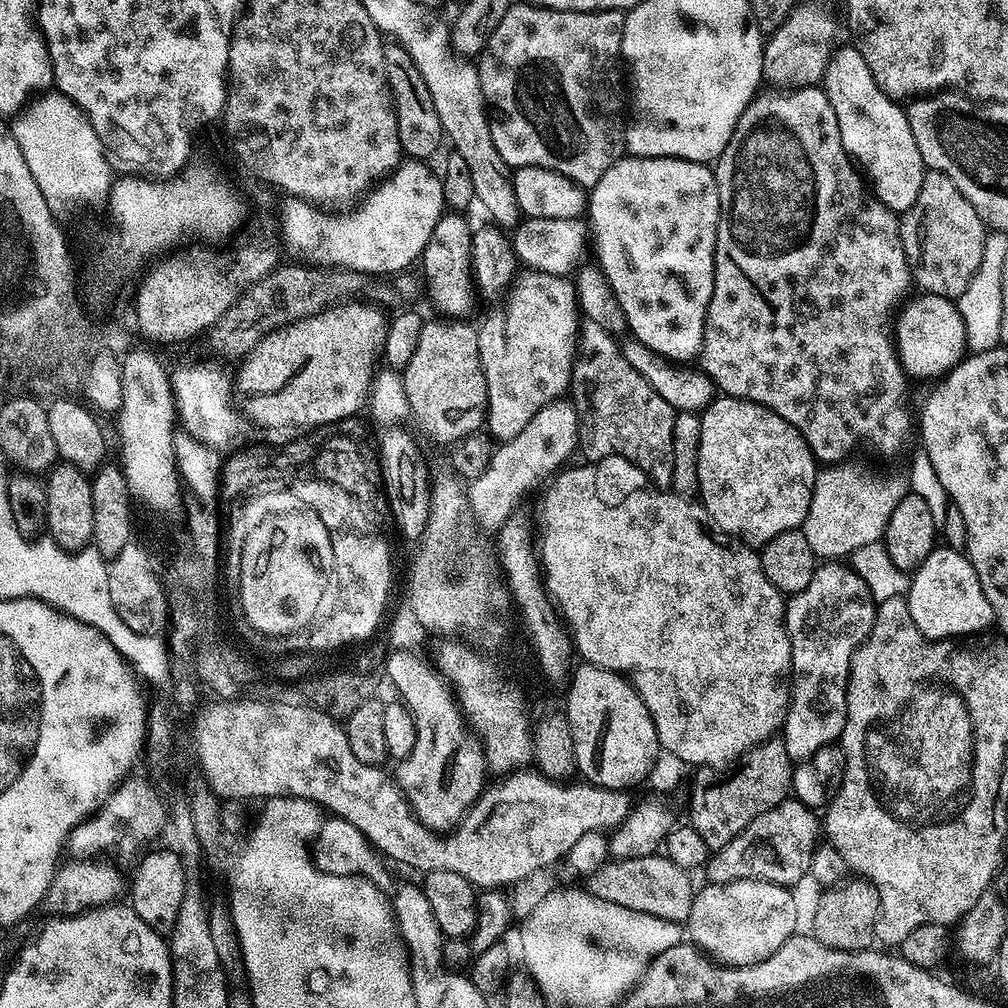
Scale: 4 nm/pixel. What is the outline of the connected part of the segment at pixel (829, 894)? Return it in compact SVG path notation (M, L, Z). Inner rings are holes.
M845 878L833 883L816 900L816 909L812 912L811 935L831 948L846 950L847 952L863 952L871 949L876 935L876 922L880 918L880 891L870 881L863 878Z

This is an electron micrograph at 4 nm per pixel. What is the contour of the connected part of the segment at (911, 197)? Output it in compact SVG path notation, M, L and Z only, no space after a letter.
M854 46L841 47L837 51L824 75L822 87L830 106L834 106L842 146L870 181L876 199L894 213L907 212L922 190L922 178L926 171L922 154L918 154L918 146L914 142L914 134L910 134L907 111L885 94L878 82L874 82L870 66L866 66L862 54Z

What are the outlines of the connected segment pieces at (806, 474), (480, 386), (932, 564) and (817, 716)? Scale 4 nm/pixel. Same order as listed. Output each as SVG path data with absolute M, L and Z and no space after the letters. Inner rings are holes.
M723 394L717 395L712 403L699 413L699 418L702 426L702 438L698 446L698 486L700 487L698 500L710 514L713 524L749 546L763 546L766 542L770 542L770 538L774 538L778 534L797 531L810 510L812 491L815 490L818 473L818 461L812 455L810 446L806 446L806 438L802 438L800 431L794 426L790 426L790 422L786 422L786 418L782 418L766 406L756 404L753 400L739 400L737 396L725 396Z
M464 318L429 319L422 326L422 338L414 358L402 369L408 411L420 428L436 440L451 442L471 432L481 431L488 410L488 395L480 351L478 331Z
M947 546L937 547L926 558L926 562L922 562L922 566L917 568L911 577L908 586L908 609L910 610L910 618L914 618L914 626L918 626L918 630L922 630L922 634L927 636L929 640L951 640L953 638L968 638L971 632L980 632L983 628L992 628L994 617L990 602L985 600L983 595L978 594L980 583L976 577L976 571L966 563L966 556L963 551L953 550ZM939 564L952 564L952 568L958 575L964 576L964 608L956 608L956 604L952 601L952 595L955 594L956 576L950 569L940 569Z
M824 562L819 565L810 578L810 586L806 590L789 595L784 609L784 625L790 638L790 695L788 697L788 713L784 719L782 739L786 746L786 754L793 762L809 760L822 746L837 743L844 735L848 707L848 671L850 662L865 638L870 634L876 617L877 601L872 599L870 590L862 578L850 566L842 566L840 562Z

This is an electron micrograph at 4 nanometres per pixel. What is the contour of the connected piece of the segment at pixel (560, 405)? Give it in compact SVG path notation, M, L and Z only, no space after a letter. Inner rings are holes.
M566 399L552 400L542 406L530 422L522 427L517 437L503 441L493 451L486 470L482 470L482 474L478 474L478 478L467 485L466 495L473 511L479 517L484 516L485 524L492 530L500 529L513 516L517 511L516 503L523 498L524 492L530 491L547 472L555 473L571 461L568 459L576 443L577 448L581 443L582 428L580 432L580 420L576 417L575 406Z

